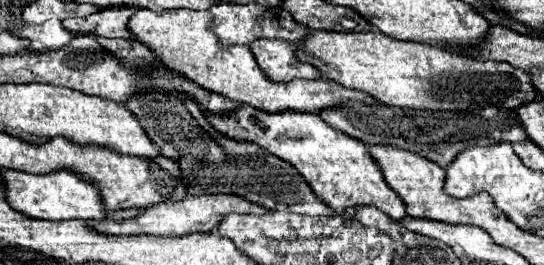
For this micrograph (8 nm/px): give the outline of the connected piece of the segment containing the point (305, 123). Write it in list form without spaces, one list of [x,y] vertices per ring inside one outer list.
[[[240,105],[228,115],[212,115],[204,113],[210,125],[236,141],[256,143],[266,149],[270,155],[290,163],[304,177],[304,181],[312,187],[312,191],[334,211],[342,213],[348,207],[374,205],[394,221],[400,221],[406,215],[404,203],[398,195],[388,187],[382,177],[380,167],[370,157],[364,143],[354,137],[344,135],[328,127],[316,113],[300,113],[300,111],[282,111],[282,113],[264,113],[254,107]]]

